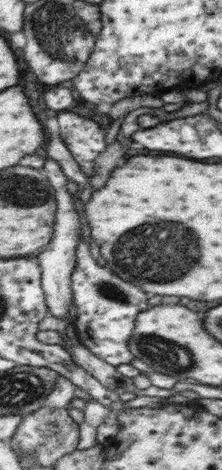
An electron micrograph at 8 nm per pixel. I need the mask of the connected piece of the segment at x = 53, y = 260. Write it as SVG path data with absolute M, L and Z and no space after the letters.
M45 160L43 172L47 172L47 180L51 180L51 184L55 184L55 192L59 192L59 228L55 228L55 244L47 244L47 248L39 252L37 260L43 270L43 288L47 294L47 308L51 308L49 314L59 320L65 320L67 310L73 304L71 272L75 268L75 248L79 242L79 238L77 238L79 236L79 220L77 220L77 212L71 204L71 198L65 192L65 176L61 172L61 166L55 160Z

